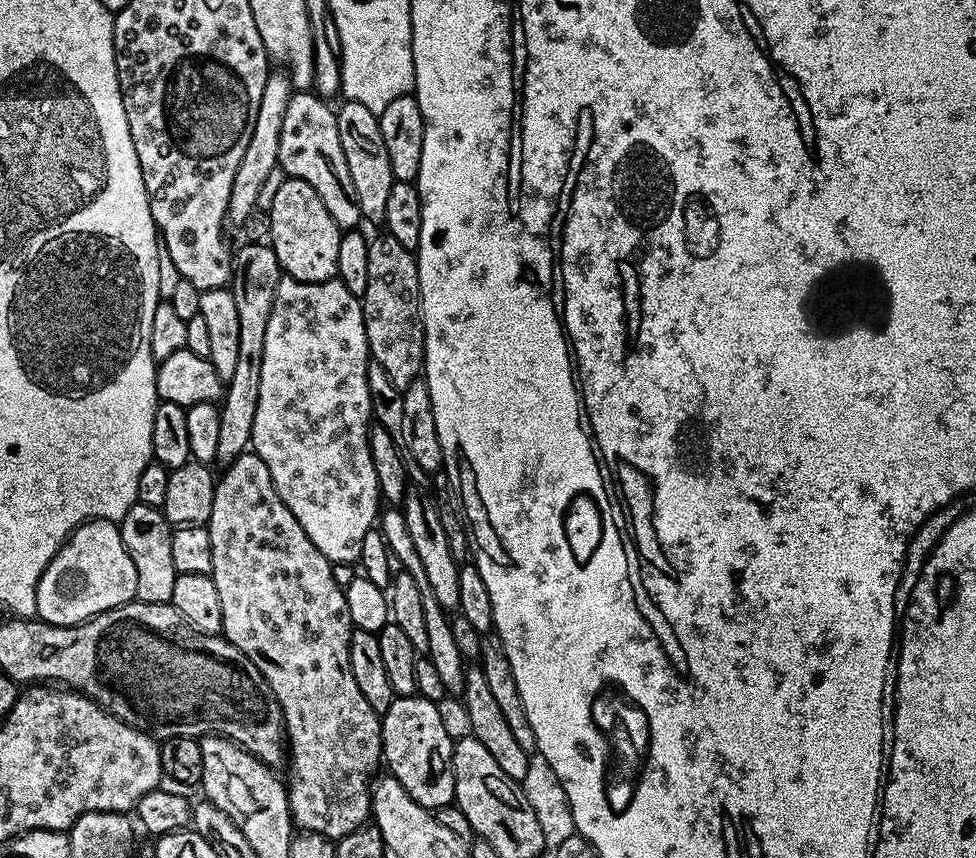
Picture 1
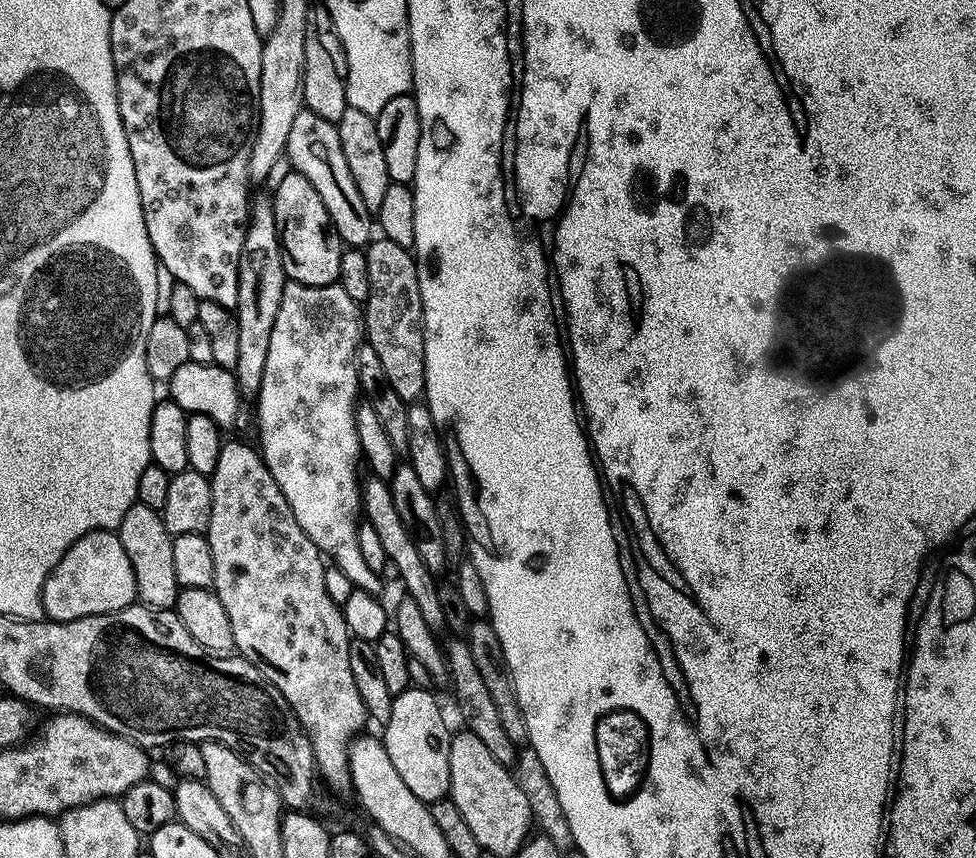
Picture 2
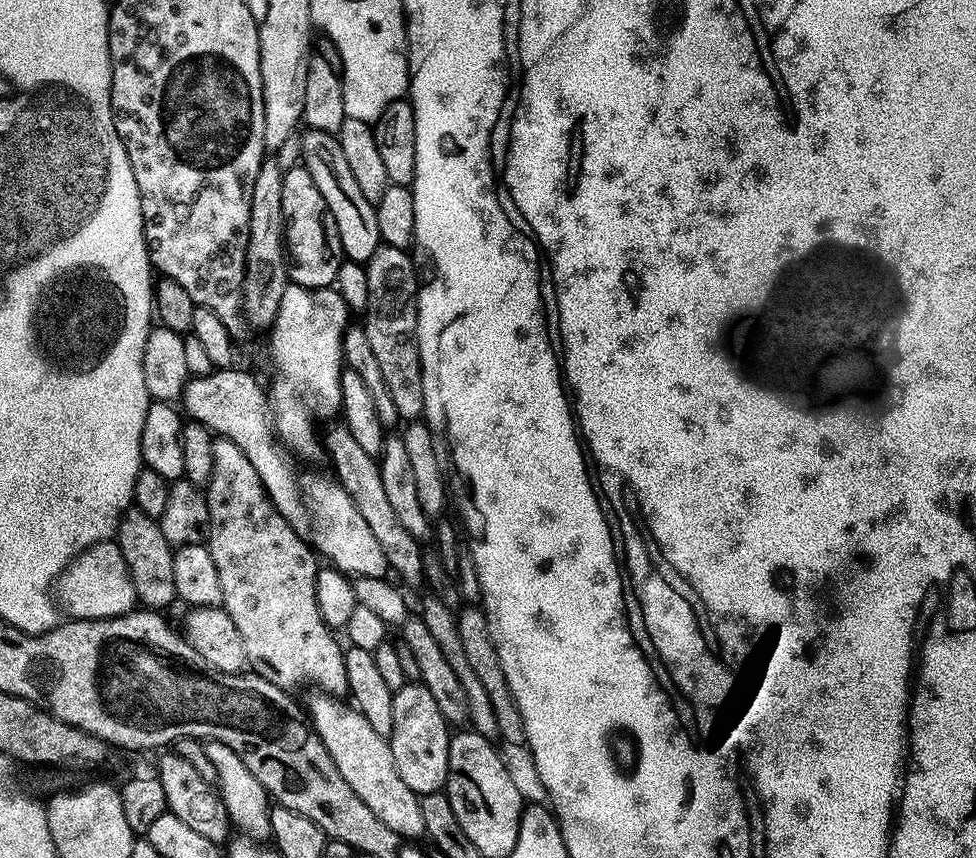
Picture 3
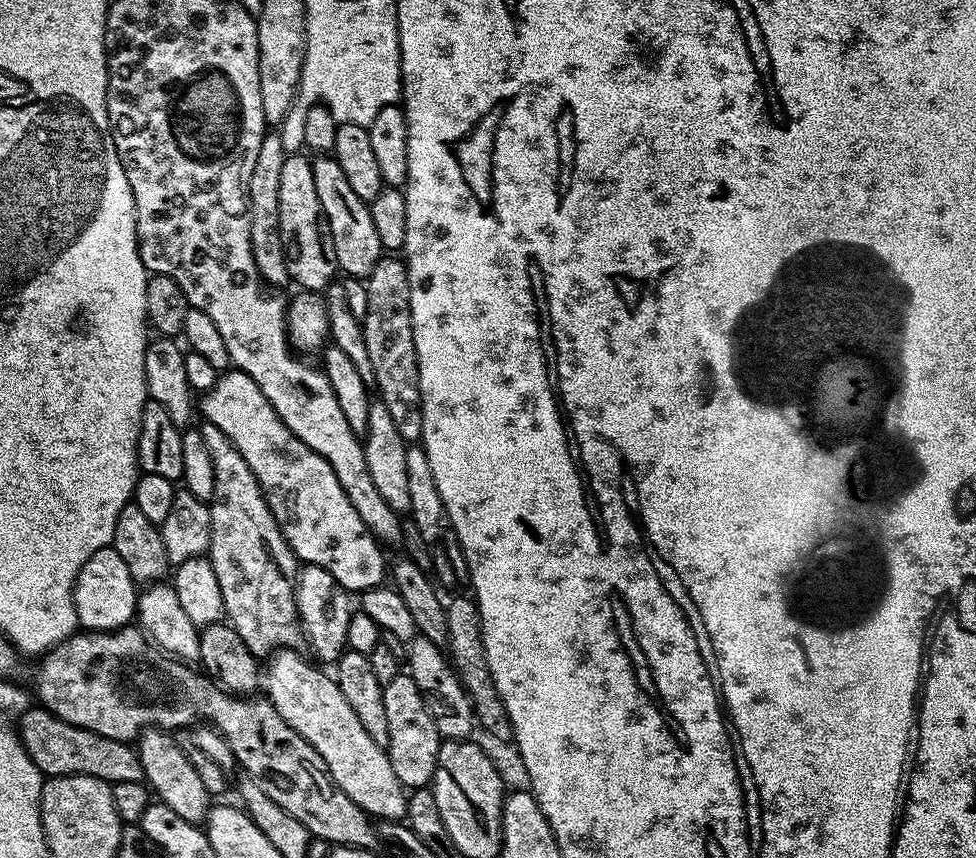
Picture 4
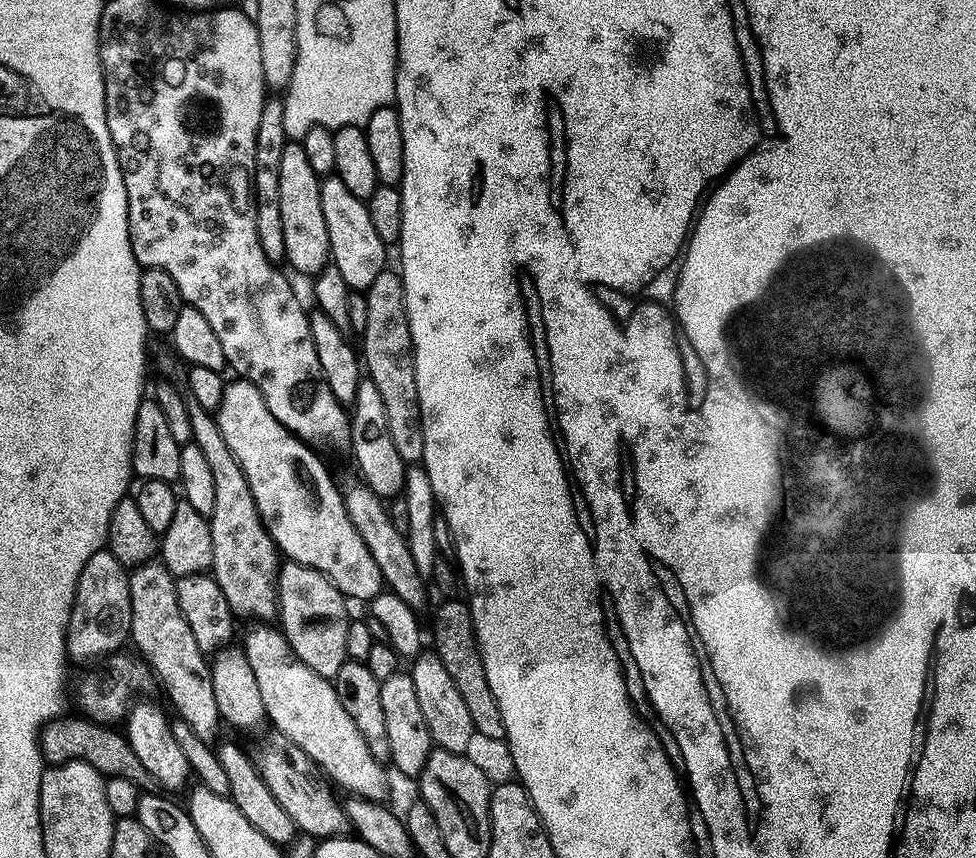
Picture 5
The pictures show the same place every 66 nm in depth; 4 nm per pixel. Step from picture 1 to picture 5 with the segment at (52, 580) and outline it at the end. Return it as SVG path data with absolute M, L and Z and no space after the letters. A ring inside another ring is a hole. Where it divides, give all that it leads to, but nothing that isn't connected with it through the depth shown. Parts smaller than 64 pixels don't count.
M101 550L82 566L82 574L76 583L76 603L68 619L66 652L76 660L96 660L119 653L132 631L130 614L129 569L114 554ZM100 656L100 657L99 657Z

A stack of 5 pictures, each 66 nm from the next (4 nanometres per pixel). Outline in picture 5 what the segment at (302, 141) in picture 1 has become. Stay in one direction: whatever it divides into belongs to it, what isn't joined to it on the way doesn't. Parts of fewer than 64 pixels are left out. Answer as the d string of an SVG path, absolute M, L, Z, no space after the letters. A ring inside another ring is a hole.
M334 174L325 175L320 182L322 194L322 214L326 217L326 234L330 234L330 262L338 266L338 274L346 278L346 286L349 290L367 290L378 278L378 274L385 271L384 252L386 246L382 238L378 238L378 230L374 230L374 222L370 222L370 210L365 201L354 198L350 190Z

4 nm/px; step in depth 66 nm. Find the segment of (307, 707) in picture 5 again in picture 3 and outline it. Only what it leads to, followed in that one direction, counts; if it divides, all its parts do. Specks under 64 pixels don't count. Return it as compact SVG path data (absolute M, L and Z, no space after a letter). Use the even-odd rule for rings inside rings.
M312 694L308 700L310 727L319 736L330 754L332 764L342 774L342 778L394 830L401 838L424 836L424 823L420 810L420 796L402 782L402 774L394 766L394 754L389 737L377 734L366 722L366 718L355 707L349 706L343 699L327 694Z

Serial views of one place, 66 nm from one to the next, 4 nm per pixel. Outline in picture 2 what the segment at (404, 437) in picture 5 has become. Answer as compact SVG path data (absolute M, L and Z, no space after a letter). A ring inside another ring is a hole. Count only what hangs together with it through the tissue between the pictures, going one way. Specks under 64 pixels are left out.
M376 238L367 245L366 266L370 270L370 294L362 301L366 342L378 354L394 394L405 402L419 401L424 395L424 311L416 257L398 242Z

